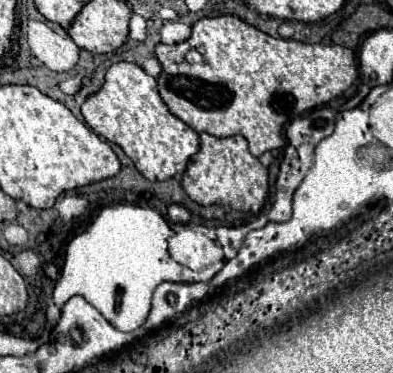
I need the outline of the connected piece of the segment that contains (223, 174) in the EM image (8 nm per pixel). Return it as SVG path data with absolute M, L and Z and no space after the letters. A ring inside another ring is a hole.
M199 133L199 137L201 147L191 157L191 165L187 165L183 173L181 183L185 193L199 205L229 205L237 211L259 213L269 191L267 169L259 163L257 157L249 153L245 137L233 135L219 139L209 133Z

